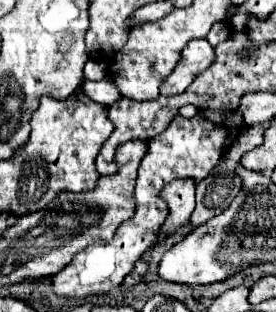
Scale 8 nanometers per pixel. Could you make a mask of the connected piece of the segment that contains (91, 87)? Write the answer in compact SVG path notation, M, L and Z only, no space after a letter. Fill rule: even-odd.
M103 78L99 82L91 82L91 80L85 80L83 82L83 90L87 92L87 96L95 102L101 102L105 106L113 104L113 100L117 100L121 94L117 90L117 86L109 80L109 78Z

